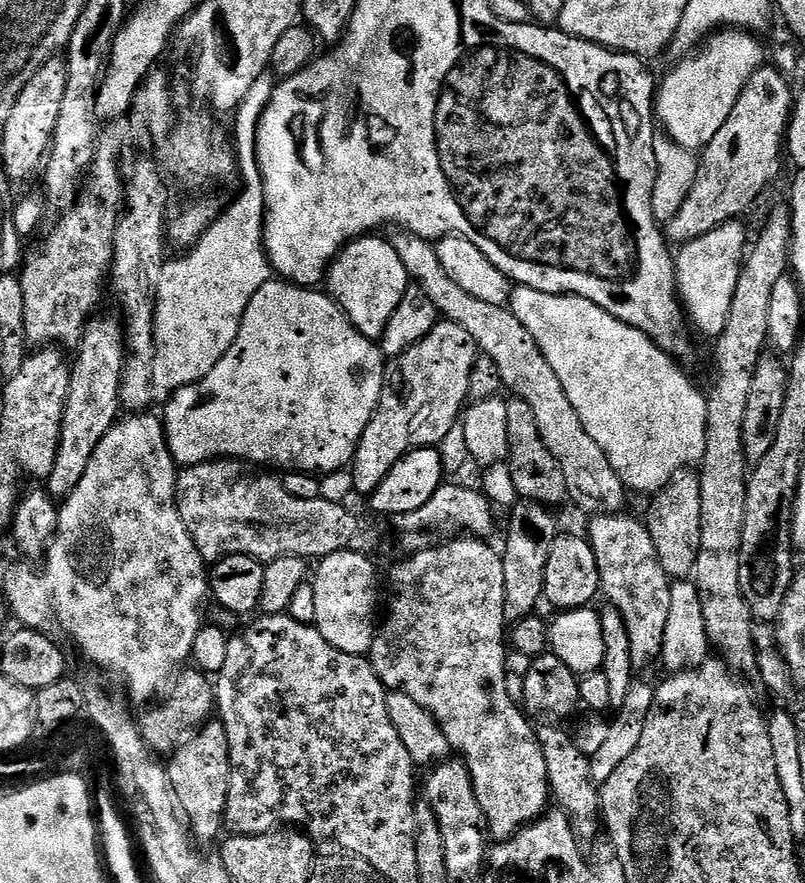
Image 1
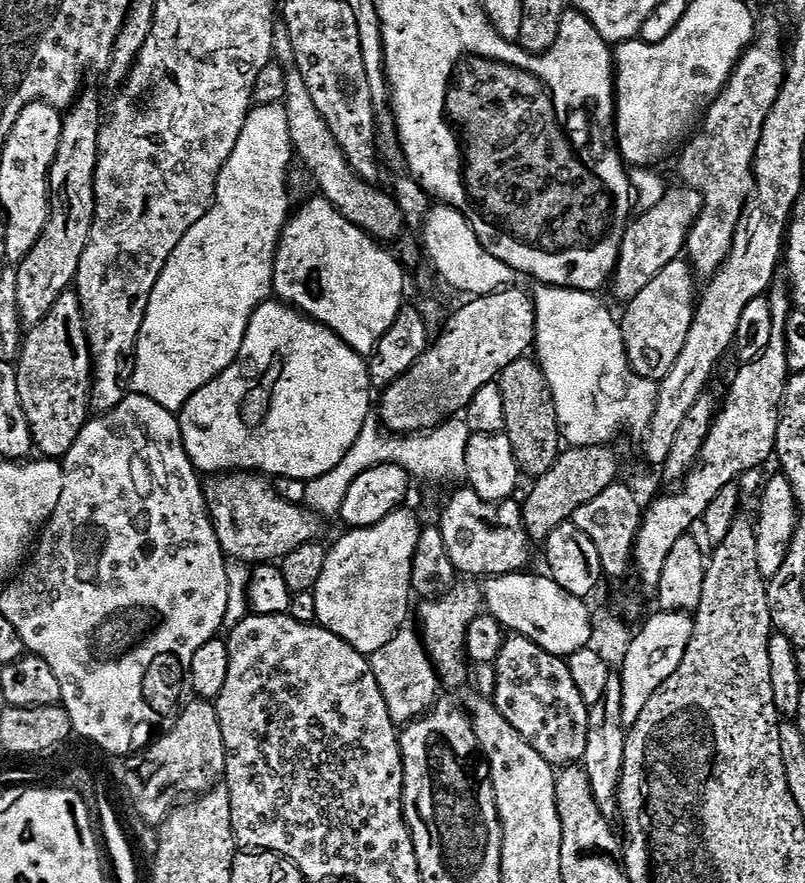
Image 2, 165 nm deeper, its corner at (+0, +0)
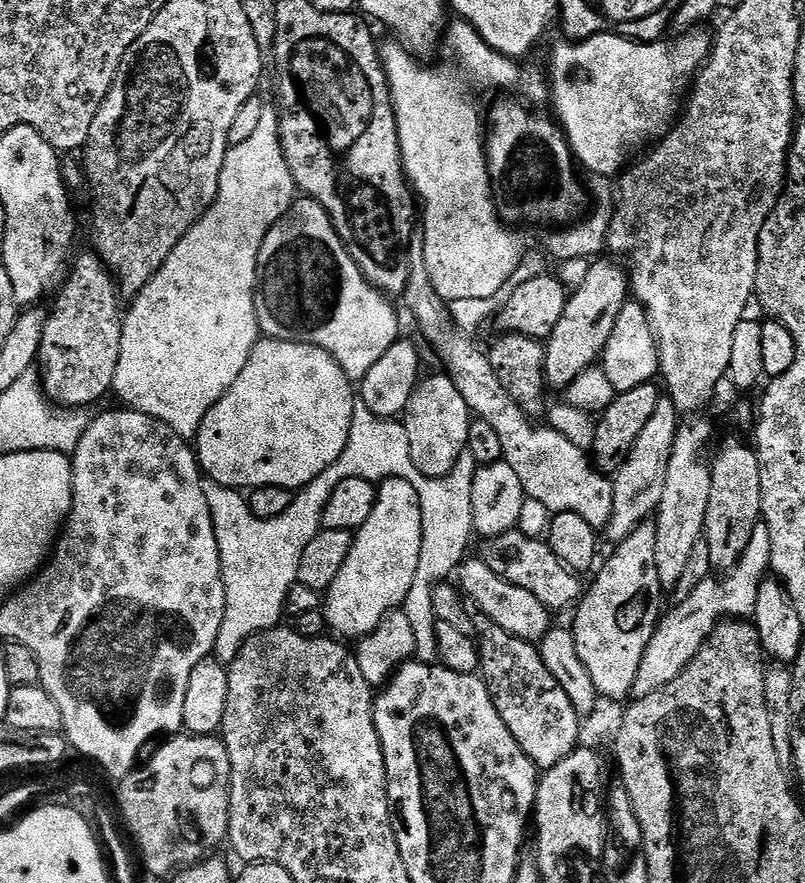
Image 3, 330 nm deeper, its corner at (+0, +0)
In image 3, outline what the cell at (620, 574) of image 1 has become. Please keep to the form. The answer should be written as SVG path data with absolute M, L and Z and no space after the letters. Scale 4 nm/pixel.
M420 242L408 245L408 285L402 303L412 311L425 342L444 363L443 371L466 400L471 415L488 422L498 434L503 463L508 464L514 474L518 474L518 482L522 482L525 497L542 502L549 513L578 514L586 518L592 528L607 529L614 506L612 480L592 464L585 449L574 446L574 442L558 434L558 430L528 416L518 406L518 402L510 398L506 386L498 382L498 374L490 366L487 351L483 347L480 349L469 333L456 327L449 305L438 294L438 290L434 290L434 282L430 282L424 265L424 245Z

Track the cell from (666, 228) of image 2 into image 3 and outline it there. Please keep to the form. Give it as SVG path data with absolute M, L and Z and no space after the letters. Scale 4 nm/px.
M597 259L589 266L589 273L582 284L569 295L566 310L558 318L544 349L544 379L549 385L563 389L585 369L593 367L601 359L606 342L614 332L614 322L622 306L630 300L630 281L627 271L611 259Z

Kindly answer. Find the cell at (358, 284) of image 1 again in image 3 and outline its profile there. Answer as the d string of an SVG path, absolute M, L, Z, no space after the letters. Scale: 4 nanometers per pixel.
M297 199L266 234L256 259L254 298L265 337L321 348L335 358L349 380L359 382L401 335L392 304L360 273L317 200Z

